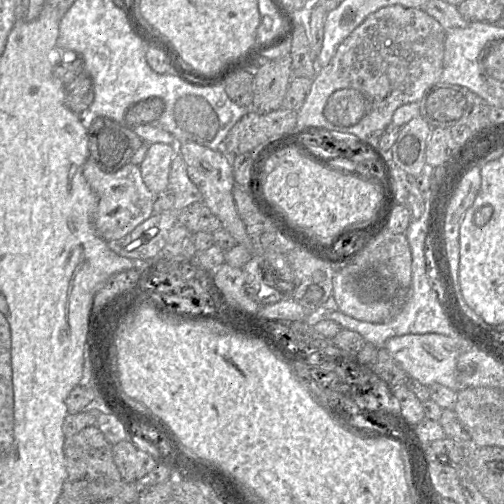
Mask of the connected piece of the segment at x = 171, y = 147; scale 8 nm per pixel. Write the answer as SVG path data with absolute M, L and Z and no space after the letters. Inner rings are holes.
M152 143L140 164L144 183L153 194L158 194L168 187L168 177L172 159L177 150L176 144Z

